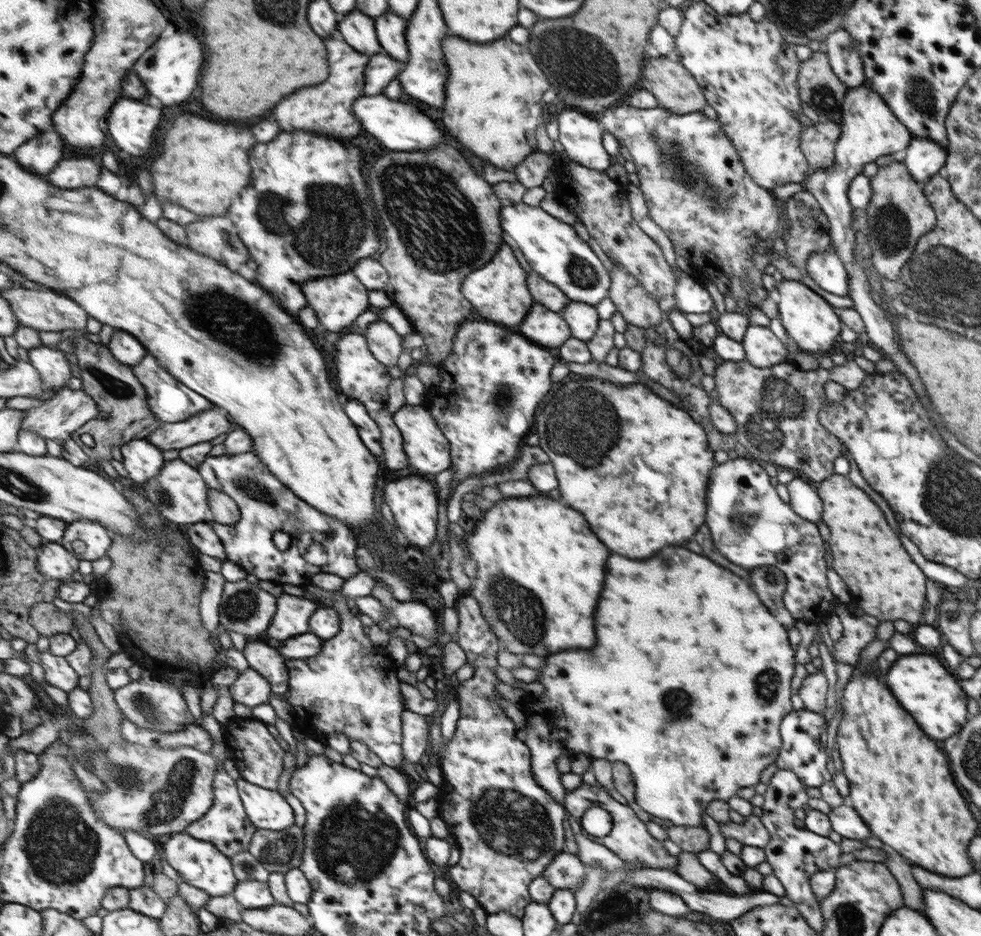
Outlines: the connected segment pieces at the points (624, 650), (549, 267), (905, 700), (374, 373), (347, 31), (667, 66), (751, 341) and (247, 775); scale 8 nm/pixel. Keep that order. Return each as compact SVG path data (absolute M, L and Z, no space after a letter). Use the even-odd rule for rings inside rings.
M661 548L661 552L657 552L649 560L627 560L623 556L609 554L605 560L605 580L597 600L593 628L595 628L595 642L597 642L593 644L593 648L565 649L545 657L545 665L537 669L537 676L535 676L535 681L543 686L543 694L539 698L530 698L520 708L521 712L525 712L522 714L524 719L522 730L525 736L524 743L528 745L528 752L531 754L531 772L537 784L545 792L549 792L553 800L563 804L567 793L561 786L556 768L556 759L562 754L586 755L588 758L607 760L609 763L624 763L633 778L636 792L634 802L650 816L669 820L674 826L702 826L701 815L709 802L726 801L735 796L739 788L749 788L757 784L761 776L757 772L761 772L767 764L770 765L775 761L773 756L778 756L777 750L780 750L783 744L780 740L780 724L791 712L789 686L793 676L793 650L787 644L785 630L773 620L773 616L757 600L755 592L739 576L727 572L725 568L685 548ZM757 672L775 672L779 676L767 676L767 674L763 676ZM687 722L691 722L689 730L693 728L693 732L699 732L697 736L687 736Z
M522 201L508 203L501 210L500 220L501 228L517 244L519 252L531 266L531 271L543 277L548 284L561 289L569 300L595 307L599 300L607 296L609 276L605 274L606 271L595 254L589 250L588 244L575 236L571 226L549 216L541 208L522 204Z
M909 654L897 658L885 672L885 684L889 684L889 692L893 692L893 696L897 696L901 704L905 704L909 716L913 716L913 720L917 720L917 724L925 728L925 734L929 738L949 738L965 724L965 696L955 680L933 656Z
M349 332L347 336L343 336L337 342L337 352L335 352L337 384L347 398L359 400L365 406L365 412L373 418L387 404L385 390L387 390L387 384L389 384L389 374L387 374L387 367L369 353L368 346L365 346L365 340L366 338L363 338L361 334Z
M359 10L341 17L339 35L361 54L370 57L384 52L376 38L373 18L361 14Z
M672 56L653 57L645 62L645 72L641 72L641 88L653 94L658 106L669 108L671 112L699 112L707 102L692 73Z
M749 325L740 344L745 352L744 360L755 368L773 367L785 360L787 354L769 327Z
M234 717L228 722L225 740L227 759L234 762L237 771L245 780L277 791L281 784L281 775L284 772L285 749L277 742L276 738L273 738L273 734L265 725L263 721L254 717L251 719Z

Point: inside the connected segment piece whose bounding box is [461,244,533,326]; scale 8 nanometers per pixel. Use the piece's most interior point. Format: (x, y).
(498, 291)

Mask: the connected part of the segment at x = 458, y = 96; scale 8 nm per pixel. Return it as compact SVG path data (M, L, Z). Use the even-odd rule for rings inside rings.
M455 36L445 40L445 64L449 64L449 80L445 80L445 104L441 110L443 128L473 156L499 170L513 170L535 148L535 126L541 112L539 98L547 90L547 80L533 62L525 46L513 44L507 36L493 44L469 44Z

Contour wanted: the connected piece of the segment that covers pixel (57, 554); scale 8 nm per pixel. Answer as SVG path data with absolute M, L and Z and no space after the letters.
M46 542L37 552L39 570L53 580L67 582L79 570L79 558L62 543Z

